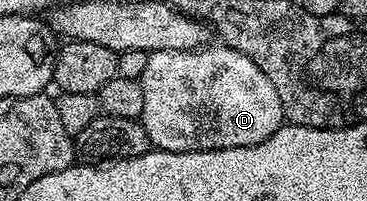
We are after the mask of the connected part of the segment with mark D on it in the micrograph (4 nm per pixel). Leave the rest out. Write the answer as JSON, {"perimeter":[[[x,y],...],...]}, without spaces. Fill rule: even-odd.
{"perimeter":[[[206,45],[204,47],[198,47],[196,51],[154,51],[149,56],[149,60],[147,61],[147,67],[143,71],[141,77],[139,78],[139,82],[141,88],[143,89],[143,113],[141,114],[139,122],[145,126],[147,129],[147,137],[149,138],[150,144],[156,149],[167,152],[191,152],[191,151],[214,151],[219,148],[241,148],[246,147],[251,144],[258,144],[260,141],[267,141],[267,137],[271,137],[278,131],[279,128],[283,126],[286,122],[285,110],[283,109],[283,105],[279,101],[279,93],[275,93],[275,85],[271,85],[271,81],[267,81],[267,73],[263,73],[259,69],[259,65],[255,65],[255,61],[251,61],[251,57],[247,57],[243,53],[239,53],[235,49],[231,49],[230,47],[224,45],[216,45],[217,47],[213,47],[214,45]]]}

